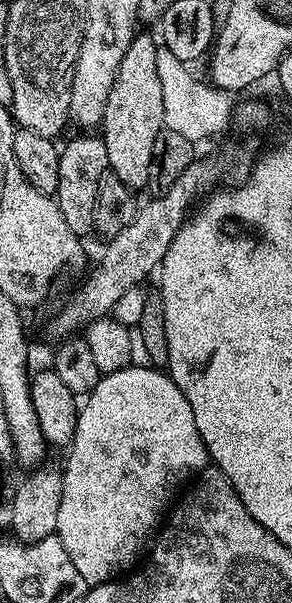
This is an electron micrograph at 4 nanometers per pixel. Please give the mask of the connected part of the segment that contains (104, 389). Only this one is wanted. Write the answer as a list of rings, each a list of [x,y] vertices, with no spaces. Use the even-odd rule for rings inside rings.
[[[130,364],[119,372],[102,374],[99,384],[95,384],[93,391],[84,395],[80,403],[75,436],[67,453],[69,459],[63,465],[61,476],[56,536],[63,548],[67,548],[71,564],[75,564],[79,576],[83,576],[90,587],[112,582],[130,569],[128,566],[136,560],[137,553],[150,545],[162,521],[161,513],[168,508],[173,497],[178,497],[173,485],[183,481],[188,474],[200,474],[210,465],[209,453],[203,444],[203,436],[199,436],[199,428],[195,428],[195,416],[191,404],[187,404],[187,396],[179,392],[164,369],[152,365]]]

